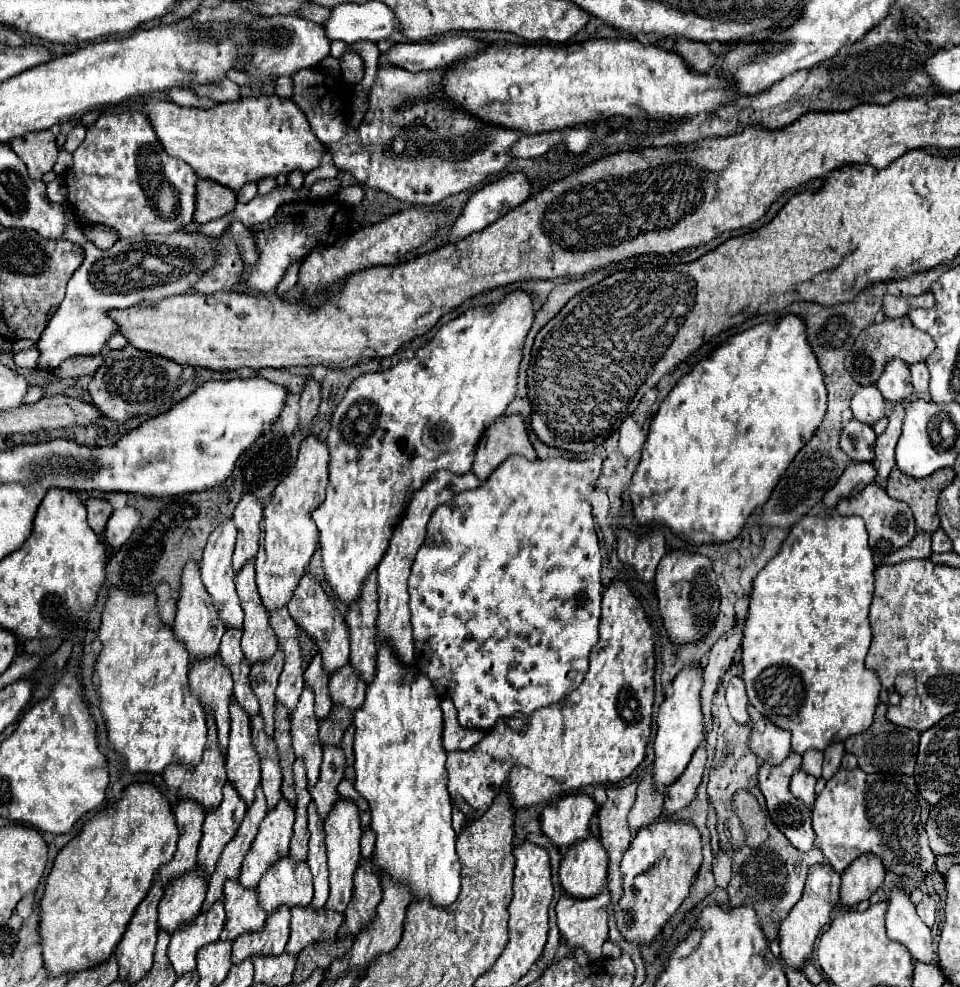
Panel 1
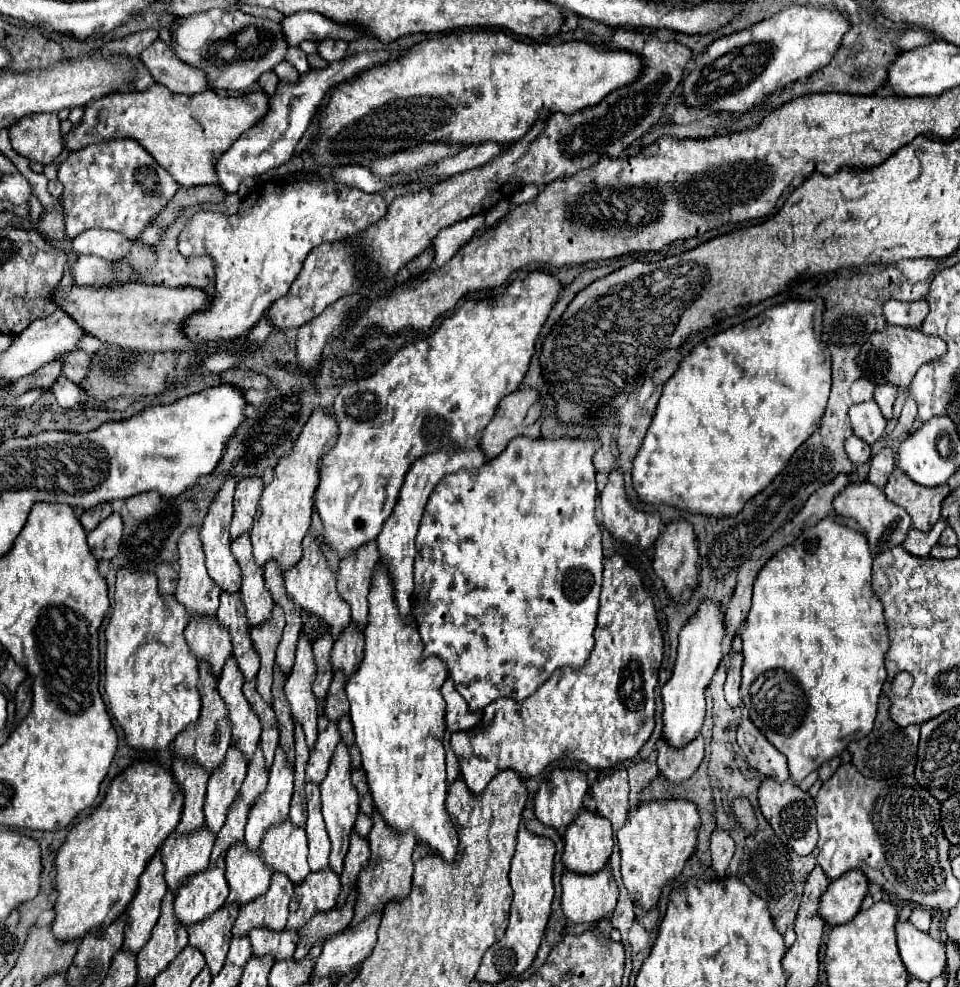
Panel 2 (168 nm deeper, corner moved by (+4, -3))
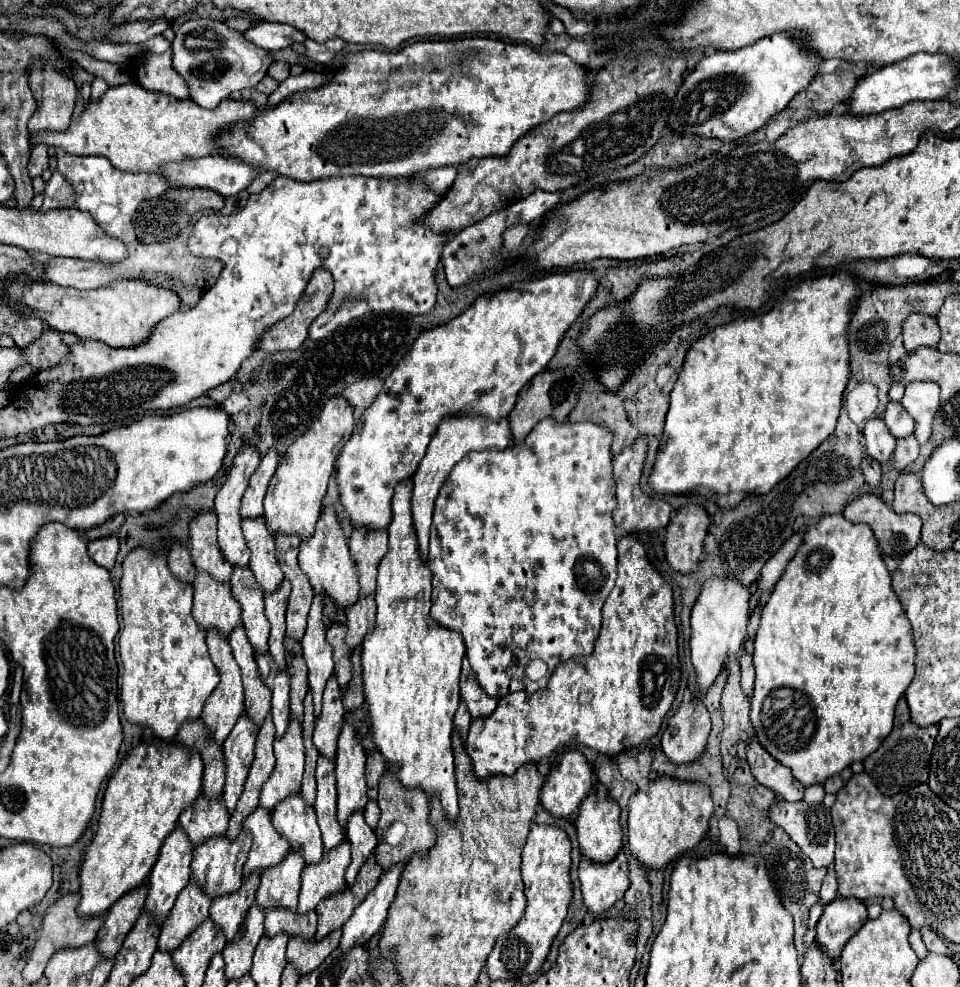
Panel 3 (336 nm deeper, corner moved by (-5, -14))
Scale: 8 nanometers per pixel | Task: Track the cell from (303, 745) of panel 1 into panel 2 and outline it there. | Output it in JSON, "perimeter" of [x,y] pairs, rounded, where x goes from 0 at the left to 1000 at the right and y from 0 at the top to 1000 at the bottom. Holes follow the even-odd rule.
{"perimeter":[[[315,640],[310,646],[308,657],[308,671],[302,679],[300,691],[298,691],[298,705],[304,715],[304,725],[315,734],[319,742],[319,752],[323,760],[327,758],[331,740],[329,740],[329,707],[325,703],[325,691],[329,685],[329,673],[325,667],[325,652]]]}

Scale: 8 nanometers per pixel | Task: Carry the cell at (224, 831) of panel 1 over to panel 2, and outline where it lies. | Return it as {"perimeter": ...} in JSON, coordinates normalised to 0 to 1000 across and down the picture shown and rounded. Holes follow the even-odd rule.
{"perimeter":[[[240,754],[240,762],[235,764],[235,770],[231,772],[231,778],[219,786],[217,802],[215,802],[215,815],[213,815],[213,827],[215,837],[225,845],[235,831],[235,823],[244,809],[250,802],[252,790],[256,788],[256,766]]]}

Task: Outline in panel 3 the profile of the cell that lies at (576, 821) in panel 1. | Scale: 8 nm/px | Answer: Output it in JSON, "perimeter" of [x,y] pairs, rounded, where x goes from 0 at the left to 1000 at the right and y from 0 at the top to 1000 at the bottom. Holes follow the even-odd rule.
{"perimeter":[[[603,761],[584,763],[566,799],[564,816],[576,828],[597,830],[618,797],[618,779]]]}

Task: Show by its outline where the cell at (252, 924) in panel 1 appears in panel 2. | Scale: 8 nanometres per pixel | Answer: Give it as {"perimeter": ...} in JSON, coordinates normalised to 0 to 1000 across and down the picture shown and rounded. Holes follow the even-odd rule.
{"perimeter":[[[256,853],[248,855],[248,859],[240,859],[235,863],[235,892],[240,898],[240,908],[235,916],[248,914],[250,918],[277,906],[281,898],[281,879],[273,875],[271,859],[260,861]]]}

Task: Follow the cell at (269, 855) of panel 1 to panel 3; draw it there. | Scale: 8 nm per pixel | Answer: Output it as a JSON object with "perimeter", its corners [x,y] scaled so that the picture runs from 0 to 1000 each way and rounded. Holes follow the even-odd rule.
{"perimeter":[[[303,730],[299,745],[286,751],[286,767],[289,767],[286,781],[282,783],[282,789],[278,789],[278,793],[274,795],[270,812],[270,816],[280,824],[284,824],[295,810],[311,803],[318,775],[318,761],[311,745],[311,733]]]}

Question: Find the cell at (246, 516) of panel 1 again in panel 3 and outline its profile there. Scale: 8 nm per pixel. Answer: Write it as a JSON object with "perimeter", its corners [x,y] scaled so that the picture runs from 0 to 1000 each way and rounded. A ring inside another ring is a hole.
{"perimeter":[[[282,455],[272,465],[270,475],[261,481],[259,493],[257,493],[253,508],[251,508],[251,524],[253,526],[268,526],[268,524],[274,522],[274,506],[276,506],[280,487],[286,481],[289,471],[291,471],[291,461],[289,461],[286,455]]]}

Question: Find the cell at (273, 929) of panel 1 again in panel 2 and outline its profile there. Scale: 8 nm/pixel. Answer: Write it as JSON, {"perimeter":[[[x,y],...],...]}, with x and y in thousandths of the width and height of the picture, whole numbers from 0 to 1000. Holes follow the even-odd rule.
{"perimeter":[[[294,883],[283,886],[281,900],[277,908],[263,912],[250,920],[250,926],[244,936],[244,946],[254,948],[267,938],[277,938],[283,942],[294,942],[300,932],[300,916],[306,906],[306,896],[294,888]]]}

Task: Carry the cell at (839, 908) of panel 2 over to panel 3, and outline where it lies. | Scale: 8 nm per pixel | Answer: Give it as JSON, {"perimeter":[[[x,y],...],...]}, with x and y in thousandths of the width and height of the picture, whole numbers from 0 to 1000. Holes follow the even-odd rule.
{"perimeter":[[[872,909],[859,921],[851,935],[851,953],[864,970],[874,970],[880,955],[901,937],[903,919],[895,911]]]}

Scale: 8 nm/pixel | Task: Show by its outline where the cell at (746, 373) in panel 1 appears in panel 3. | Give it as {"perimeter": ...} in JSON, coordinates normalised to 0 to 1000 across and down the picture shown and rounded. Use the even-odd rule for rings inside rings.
{"perimeter":[[[874,275],[861,281],[853,281],[847,285],[836,285],[828,289],[820,299],[811,305],[811,309],[801,315],[799,319],[791,321],[770,321],[768,325],[761,325],[759,329],[747,331],[739,335],[734,341],[730,341],[726,348],[720,350],[711,374],[707,378],[707,384],[699,396],[699,410],[695,416],[693,425],[693,437],[689,445],[689,453],[680,471],[680,477],[676,481],[676,493],[682,499],[689,502],[716,502],[716,499],[726,499],[730,504],[736,504],[745,508],[753,516],[764,516],[768,514],[776,504],[780,502],[797,502],[801,499],[809,489],[814,489],[839,463],[843,463],[870,435],[874,416],[876,416],[876,404],[878,396],[884,386],[884,356],[882,356],[882,327],[886,325],[889,309],[893,303],[893,295],[897,297],[903,293],[903,287],[893,287],[891,281],[882,279],[881,275]]]}

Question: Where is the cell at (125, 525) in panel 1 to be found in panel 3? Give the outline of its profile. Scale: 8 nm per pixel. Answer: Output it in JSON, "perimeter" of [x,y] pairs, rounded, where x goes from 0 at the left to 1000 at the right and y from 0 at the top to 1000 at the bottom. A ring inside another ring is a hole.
{"perimeter":[[[116,542],[116,544],[93,548],[93,562],[95,562],[95,566],[101,572],[109,574],[109,576],[118,576],[122,560],[124,560],[124,542]]]}

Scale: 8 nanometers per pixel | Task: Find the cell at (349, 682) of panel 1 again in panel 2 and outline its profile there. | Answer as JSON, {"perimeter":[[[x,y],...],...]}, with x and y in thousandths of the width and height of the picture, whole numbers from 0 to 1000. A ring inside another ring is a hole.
{"perimeter":[[[365,628],[363,636],[356,638],[356,644],[352,648],[348,648],[346,675],[348,675],[348,679],[358,679],[360,687],[365,687],[369,677],[375,673],[377,663],[379,663],[377,638],[371,634],[369,628]]]}

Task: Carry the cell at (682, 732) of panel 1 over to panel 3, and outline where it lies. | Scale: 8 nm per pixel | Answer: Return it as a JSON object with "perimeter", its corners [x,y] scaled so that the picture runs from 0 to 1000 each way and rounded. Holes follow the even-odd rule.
{"perimeter":[[[739,587],[734,589],[734,595],[730,597],[730,603],[722,615],[720,621],[720,672],[726,684],[726,696],[728,702],[722,704],[728,708],[736,702],[736,698],[743,694],[747,684],[753,680],[753,676],[759,672],[761,664],[768,664],[772,660],[778,629],[780,629],[780,595],[770,593],[770,589],[764,587]]]}

